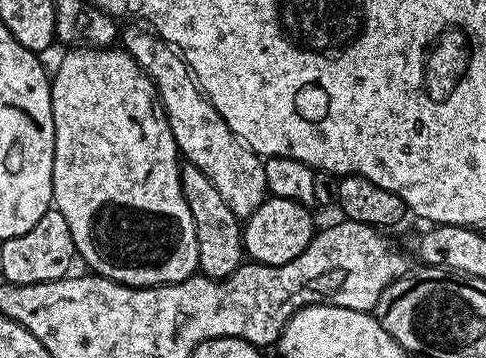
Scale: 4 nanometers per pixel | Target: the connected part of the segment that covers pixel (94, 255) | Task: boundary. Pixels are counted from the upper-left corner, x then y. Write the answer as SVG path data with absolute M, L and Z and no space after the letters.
M115 46L110 48L73 48L64 51L64 53L59 69L53 72L50 77L53 126L55 127L53 194L51 198L56 210L65 214L65 222L69 222L69 234L73 234L78 259L84 260L91 267L88 269L94 275L116 280L117 283L127 284L131 288L152 288L158 284L176 284L185 278L196 275L199 266L197 230L193 226L193 214L189 214L185 194L181 194L179 148L175 145L173 130L169 130L169 122L163 105L159 103L155 83L144 74L141 66L137 66L137 62L129 53Z

